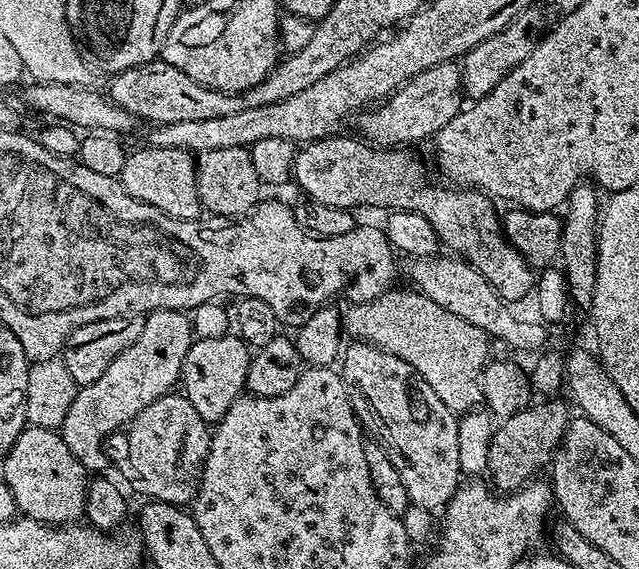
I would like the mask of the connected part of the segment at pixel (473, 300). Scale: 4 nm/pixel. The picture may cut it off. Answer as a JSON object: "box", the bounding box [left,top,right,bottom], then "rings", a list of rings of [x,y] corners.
{"box":[409,257,550,351],"rings":[[[458,257],[414,258],[409,264],[410,281],[418,292],[438,303],[456,317],[467,319],[494,340],[501,340],[517,349],[541,351],[548,346],[550,326],[543,319],[539,297],[533,293],[522,300],[502,298],[493,284],[473,265]]]}

